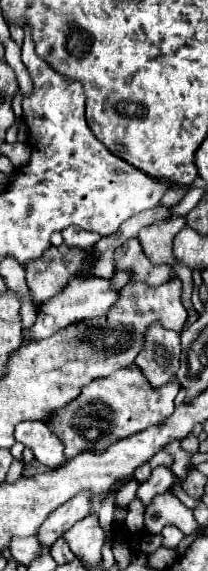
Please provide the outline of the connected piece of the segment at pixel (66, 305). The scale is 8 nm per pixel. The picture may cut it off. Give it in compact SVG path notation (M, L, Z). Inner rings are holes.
M95 277L95 279L71 279L63 291L59 291L53 299L45 301L43 305L39 305L37 321L33 323L31 329L23 329L23 339L25 341L45 339L49 335L53 335L55 331L67 327L69 323L99 317L115 303L115 299L117 299L115 293L117 291L111 287L109 279L101 279L101 277Z

